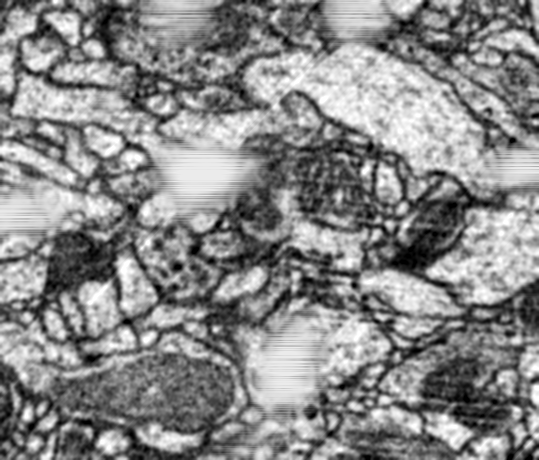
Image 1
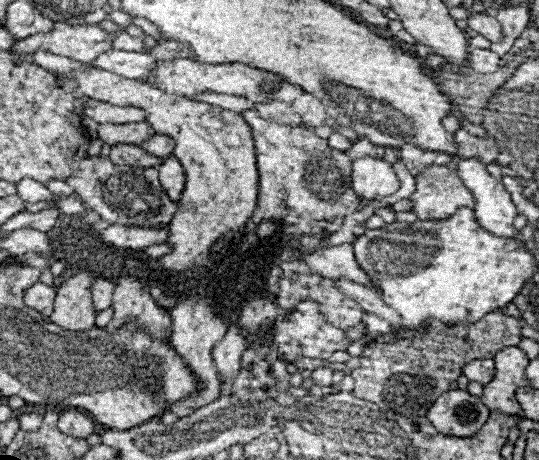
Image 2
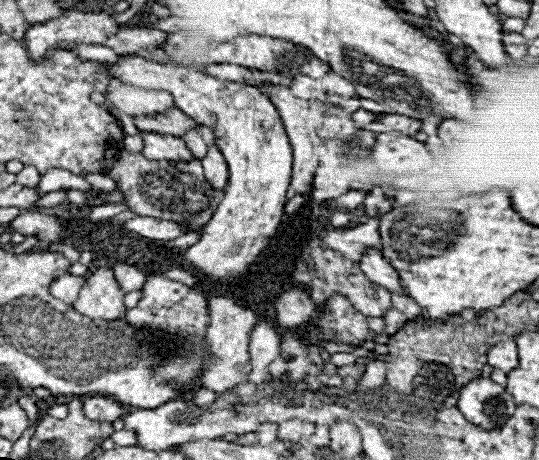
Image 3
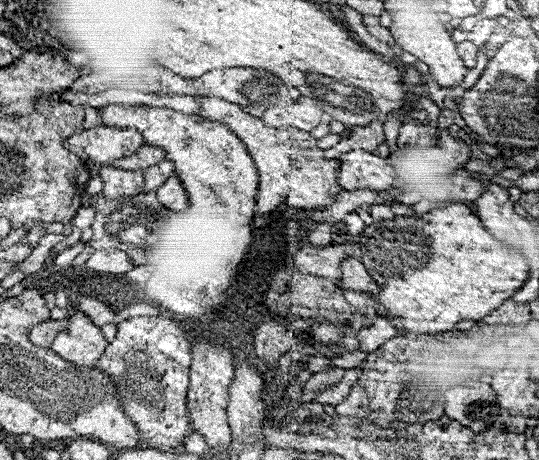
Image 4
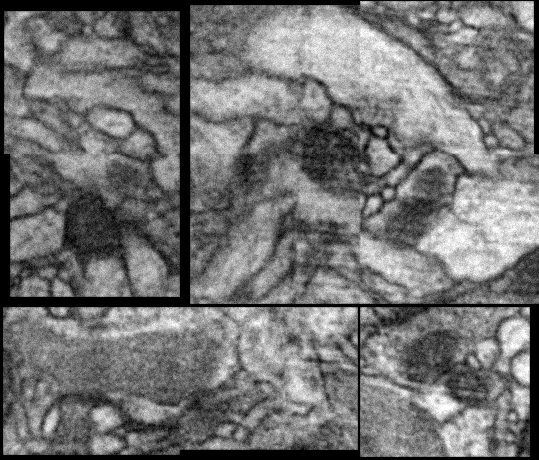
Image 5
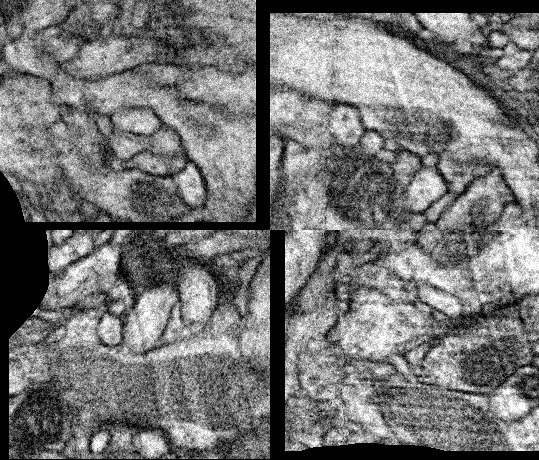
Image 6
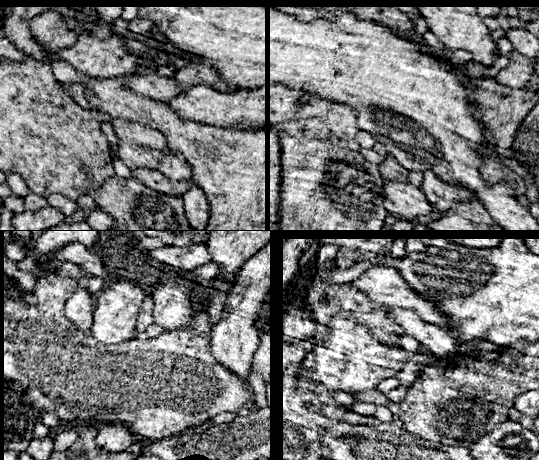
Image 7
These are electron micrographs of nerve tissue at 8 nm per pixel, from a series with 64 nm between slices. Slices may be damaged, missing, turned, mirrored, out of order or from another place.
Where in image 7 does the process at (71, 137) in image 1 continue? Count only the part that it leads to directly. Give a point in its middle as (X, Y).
(130, 155)

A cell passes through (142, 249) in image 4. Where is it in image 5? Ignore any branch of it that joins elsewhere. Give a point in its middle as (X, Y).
(114, 170)

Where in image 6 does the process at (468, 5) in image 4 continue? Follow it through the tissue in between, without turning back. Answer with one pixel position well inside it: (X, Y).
(528, 40)

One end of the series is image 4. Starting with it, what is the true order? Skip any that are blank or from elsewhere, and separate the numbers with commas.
4, 3, 2, 7, 6, 5, 1

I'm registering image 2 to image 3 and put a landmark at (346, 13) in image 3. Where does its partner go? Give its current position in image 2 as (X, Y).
(317, 35)

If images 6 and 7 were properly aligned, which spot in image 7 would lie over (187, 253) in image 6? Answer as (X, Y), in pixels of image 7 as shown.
(165, 259)

